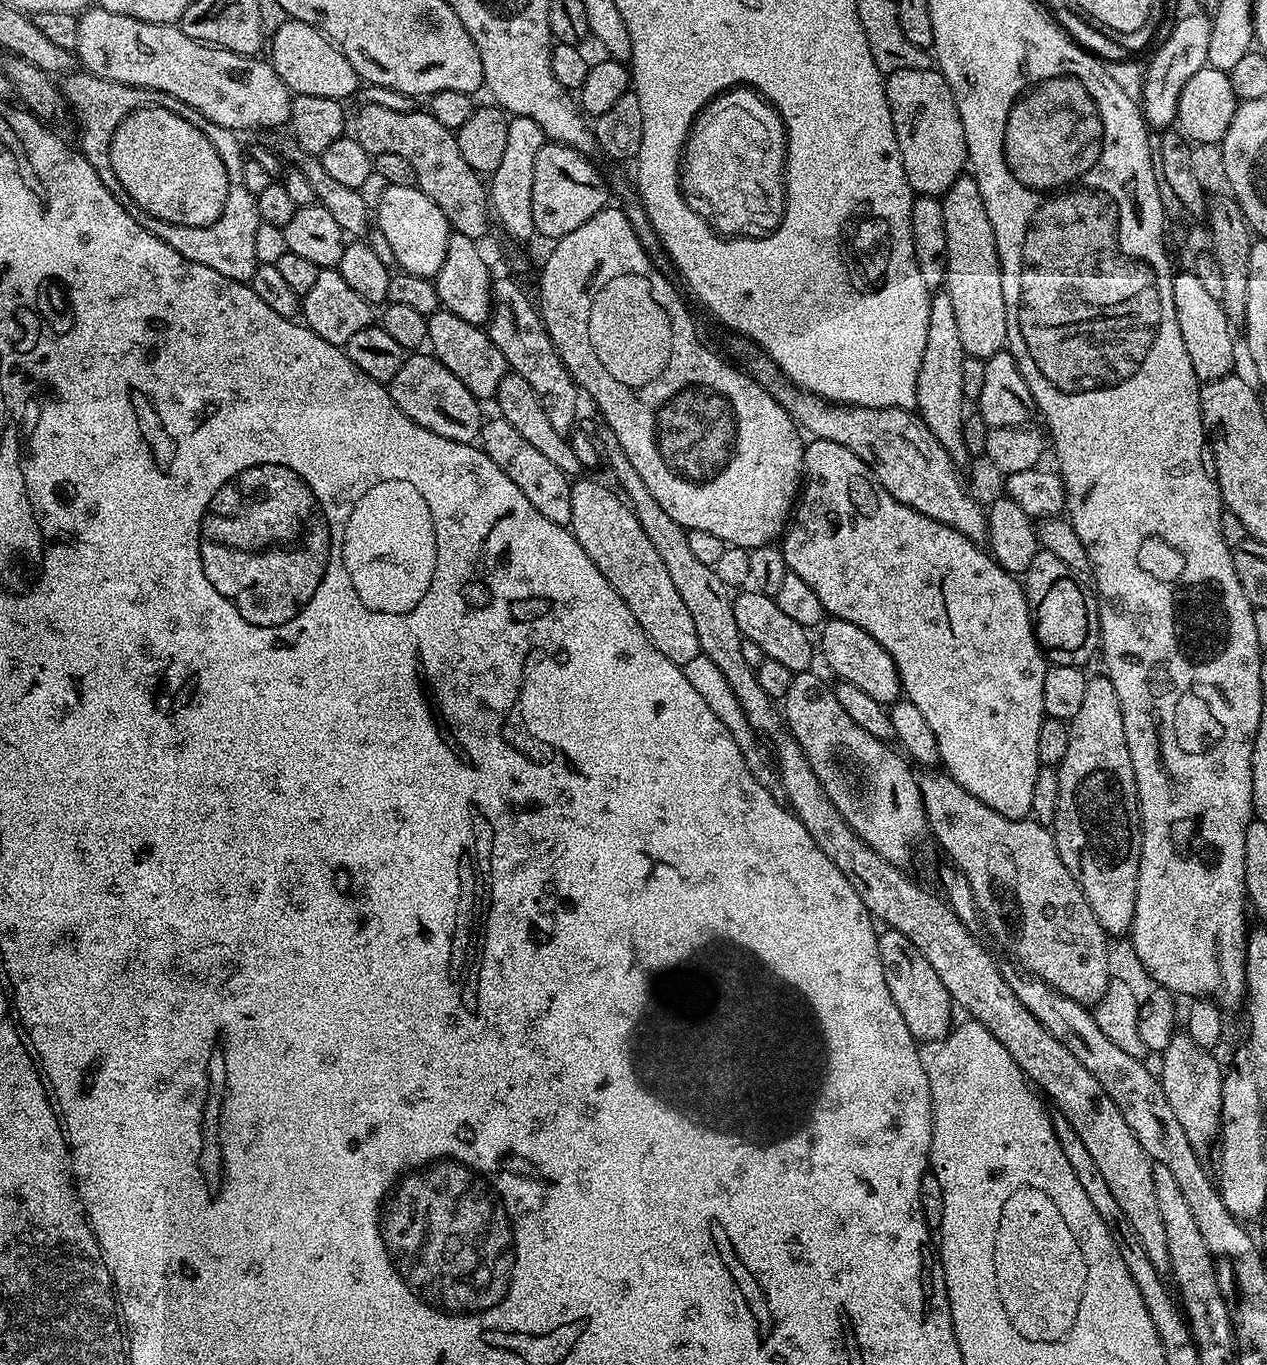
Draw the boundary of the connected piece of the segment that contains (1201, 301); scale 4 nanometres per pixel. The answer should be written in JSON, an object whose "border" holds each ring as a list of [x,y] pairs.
{"border":[[[1188,270],[1173,275],[1174,310],[1178,314],[1178,330],[1182,330],[1182,342],[1186,342],[1186,354],[1190,354],[1190,366],[1194,366],[1197,380],[1207,382],[1233,375],[1236,364],[1236,344],[1232,341],[1233,325],[1228,323],[1220,300],[1207,292],[1198,282],[1195,271]]]}

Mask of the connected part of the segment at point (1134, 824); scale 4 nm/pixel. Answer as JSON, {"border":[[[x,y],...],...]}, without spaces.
{"border":[[[1094,674],[1088,676],[1086,682],[1086,691],[1081,708],[1078,714],[1068,724],[1068,733],[1070,734],[1070,746],[1066,749],[1066,758],[1058,765],[1058,810],[1054,821],[1054,835],[1056,838],[1056,849],[1070,874],[1076,880],[1076,885],[1082,890],[1090,910],[1098,918],[1098,926],[1109,937],[1115,936],[1127,937],[1132,930],[1134,922],[1134,906],[1136,905],[1136,879],[1140,869],[1140,802],[1136,799],[1136,779],[1134,778],[1134,762],[1130,762],[1130,750],[1126,746],[1126,726],[1122,722],[1122,702],[1118,702],[1118,690],[1114,690],[1114,682],[1106,674]]]}

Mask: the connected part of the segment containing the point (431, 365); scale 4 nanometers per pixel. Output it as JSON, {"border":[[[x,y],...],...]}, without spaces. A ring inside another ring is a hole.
{"border":[[[412,354],[405,358],[402,362],[402,370],[398,370],[398,374],[394,374],[394,378],[387,385],[392,401],[411,420],[418,422],[418,426],[422,426],[442,438],[450,438],[454,442],[476,444],[480,439],[480,425],[482,423],[482,415],[480,416],[481,401],[472,396],[470,390],[466,390],[466,386],[462,386],[462,382],[458,382],[458,378],[454,378],[454,374],[450,374],[450,370],[446,370],[446,366],[442,366],[442,362],[435,356],[431,354],[420,355],[424,354]]]}

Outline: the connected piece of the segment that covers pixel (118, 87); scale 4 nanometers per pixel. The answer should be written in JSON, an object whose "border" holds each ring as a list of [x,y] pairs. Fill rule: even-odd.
{"border":[[[73,70],[61,80],[64,81],[59,81],[58,91],[63,103],[67,107],[68,104],[72,107],[72,116],[80,127],[78,151],[84,155],[86,162],[90,162],[90,166],[94,166],[94,170],[98,170],[98,178],[102,178],[102,186],[106,186],[106,190],[110,190],[110,194],[114,194],[114,198],[120,204],[127,205],[129,198],[126,190],[122,190],[122,182],[118,182],[110,166],[110,138],[114,136],[114,130],[118,128],[122,118],[126,118],[134,110],[149,108],[156,104],[160,108],[170,110],[170,114],[179,114],[182,118],[186,118],[190,126],[198,126],[198,130],[202,130],[202,134],[210,138],[214,150],[218,150],[218,158],[222,158],[226,166],[226,178],[230,182],[230,190],[226,194],[226,206],[220,217],[210,222],[210,226],[178,226],[170,222],[162,222],[151,216],[149,212],[141,211],[135,213],[135,218],[141,226],[150,230],[150,234],[154,234],[154,238],[178,250],[182,258],[190,262],[198,262],[198,266],[210,266],[210,270],[231,280],[251,281],[257,266],[254,237],[258,234],[258,226],[262,221],[258,214],[256,196],[250,194],[250,190],[246,190],[246,185],[242,183],[242,166],[246,159],[246,148],[240,145],[240,140],[236,137],[239,135],[233,129],[218,126],[218,122],[210,122],[206,114],[194,110],[194,106],[186,106],[186,102],[182,102],[182,98],[174,98],[174,94],[114,82],[104,76],[95,76],[93,72],[87,70]]]}

